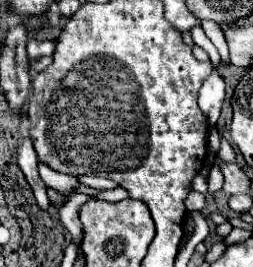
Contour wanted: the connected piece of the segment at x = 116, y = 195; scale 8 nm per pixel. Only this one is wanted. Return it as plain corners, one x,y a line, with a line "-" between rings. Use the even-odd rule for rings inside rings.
116,187
116,189
104,189
104,191
100,191
96,197
106,199
106,201
122,201
122,199
128,197
128,191
122,189
122,187

